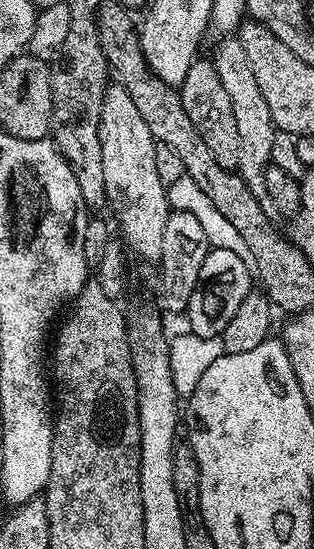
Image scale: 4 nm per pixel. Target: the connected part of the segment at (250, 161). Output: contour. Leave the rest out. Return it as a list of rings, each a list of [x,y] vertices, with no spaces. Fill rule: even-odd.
[[[225,38],[221,45],[211,53],[215,70],[219,70],[219,79],[231,97],[231,110],[235,114],[235,127],[239,130],[239,162],[236,173],[247,182],[251,194],[258,198],[265,196],[265,171],[271,166],[272,140],[275,125],[271,110],[267,110],[267,101],[259,91],[259,82],[251,71],[251,62],[247,62],[247,53],[236,38]]]

